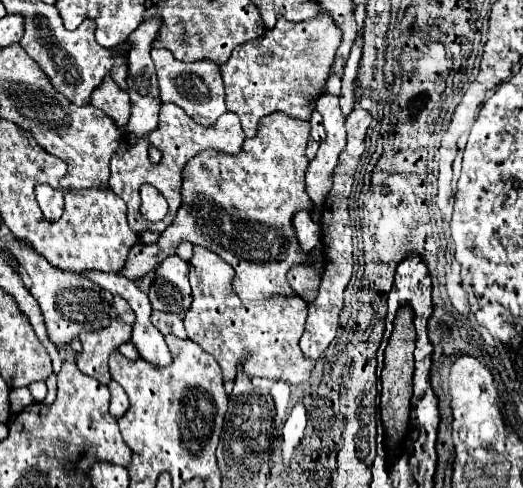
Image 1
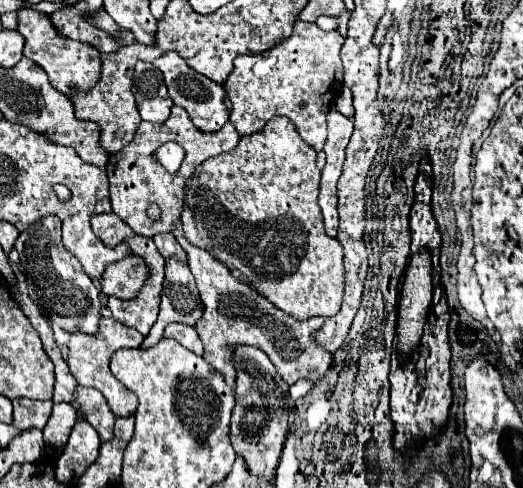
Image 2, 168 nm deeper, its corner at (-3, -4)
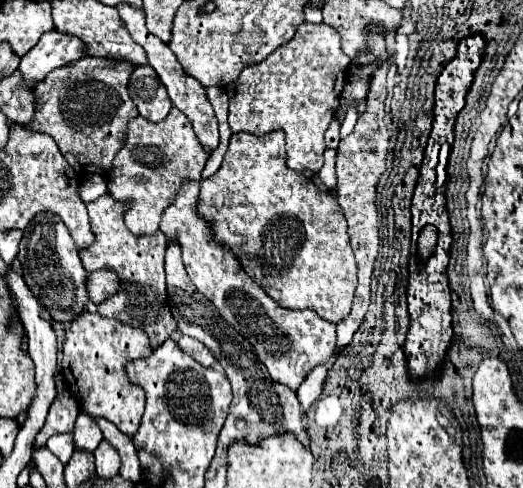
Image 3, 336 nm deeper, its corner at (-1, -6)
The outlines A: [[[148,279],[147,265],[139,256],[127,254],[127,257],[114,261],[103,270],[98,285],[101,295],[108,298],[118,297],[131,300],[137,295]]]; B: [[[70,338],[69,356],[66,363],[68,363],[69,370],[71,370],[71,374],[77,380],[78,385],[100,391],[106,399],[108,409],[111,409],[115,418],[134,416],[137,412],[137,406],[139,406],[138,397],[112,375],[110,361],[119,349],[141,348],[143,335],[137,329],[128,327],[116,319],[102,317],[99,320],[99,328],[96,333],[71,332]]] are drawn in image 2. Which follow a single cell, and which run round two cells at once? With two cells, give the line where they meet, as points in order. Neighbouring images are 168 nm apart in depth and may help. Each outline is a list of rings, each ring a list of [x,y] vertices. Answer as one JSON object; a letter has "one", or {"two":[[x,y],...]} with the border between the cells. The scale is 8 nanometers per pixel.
{"A":"one","B":"one"}

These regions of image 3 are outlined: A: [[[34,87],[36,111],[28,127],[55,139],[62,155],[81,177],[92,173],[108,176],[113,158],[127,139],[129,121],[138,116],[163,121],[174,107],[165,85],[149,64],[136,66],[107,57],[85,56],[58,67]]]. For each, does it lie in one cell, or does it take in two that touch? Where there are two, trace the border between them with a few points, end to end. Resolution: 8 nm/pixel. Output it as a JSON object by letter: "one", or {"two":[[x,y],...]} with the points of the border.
{"A":{"two":[[136,66],[129,75],[127,92],[136,106],[139,115]]}}

